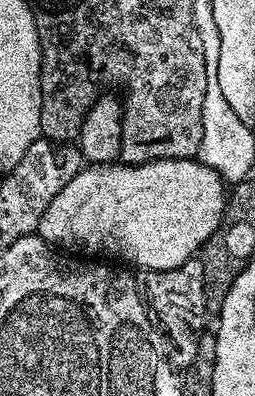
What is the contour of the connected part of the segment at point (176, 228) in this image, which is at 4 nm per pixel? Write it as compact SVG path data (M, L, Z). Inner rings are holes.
M197 158L152 160L146 164L95 164L82 167L81 172L55 194L39 222L36 235L73 254L84 254L89 258L114 256L117 259L114 261L134 264L129 266L147 272L175 270L183 266L183 262L194 259L211 234L215 234L226 203L226 181L221 179L217 169L208 168Z

